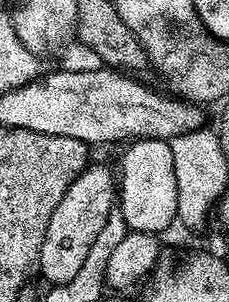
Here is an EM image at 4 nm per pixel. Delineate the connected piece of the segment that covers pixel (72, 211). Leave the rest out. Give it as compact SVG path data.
M95 164L86 166L81 172L81 176L77 176L77 180L73 180L73 184L69 184L69 192L65 192L65 196L61 196L61 204L57 204L57 208L53 208L53 216L49 216L49 228L45 228L45 236L39 249L37 270L38 273L43 273L47 284L60 286L73 280L73 276L81 269L85 256L89 256L89 247L92 246L93 239L99 235L101 228L109 220L109 212L116 209L116 206L116 175L111 175L111 170L107 166L95 166Z

